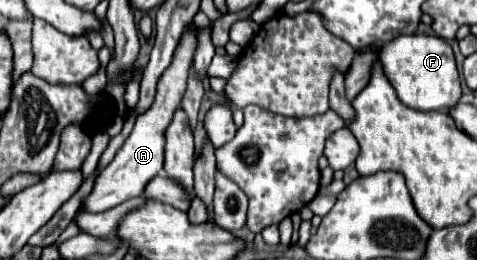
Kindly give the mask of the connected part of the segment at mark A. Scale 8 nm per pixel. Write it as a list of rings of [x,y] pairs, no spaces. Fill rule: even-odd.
[[[190,23],[184,29],[184,33],[180,37],[180,43],[178,43],[178,47],[174,51],[174,57],[172,57],[170,67],[158,79],[156,97],[154,97],[152,107],[136,119],[136,125],[134,125],[132,133],[128,135],[128,139],[124,141],[122,149],[116,153],[116,157],[112,159],[112,163],[100,173],[100,177],[94,183],[94,189],[92,189],[90,197],[82,201],[88,213],[100,213],[100,211],[106,211],[110,207],[120,205],[126,199],[132,199],[132,197],[142,195],[146,183],[154,175],[158,175],[160,169],[164,167],[166,125],[174,117],[174,111],[178,107],[182,107],[182,97],[184,97],[184,91],[186,91],[186,83],[188,83],[192,59],[194,59],[196,49],[198,49],[198,29],[200,27],[196,27],[194,23]]]

